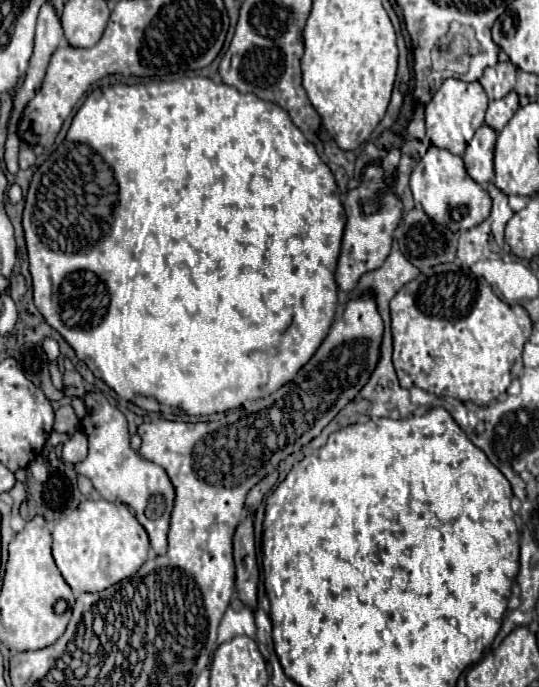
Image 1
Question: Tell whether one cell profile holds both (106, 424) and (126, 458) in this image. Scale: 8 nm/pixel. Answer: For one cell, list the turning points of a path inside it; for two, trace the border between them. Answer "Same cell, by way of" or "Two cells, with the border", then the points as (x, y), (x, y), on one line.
Same cell, by way of (115, 442)

